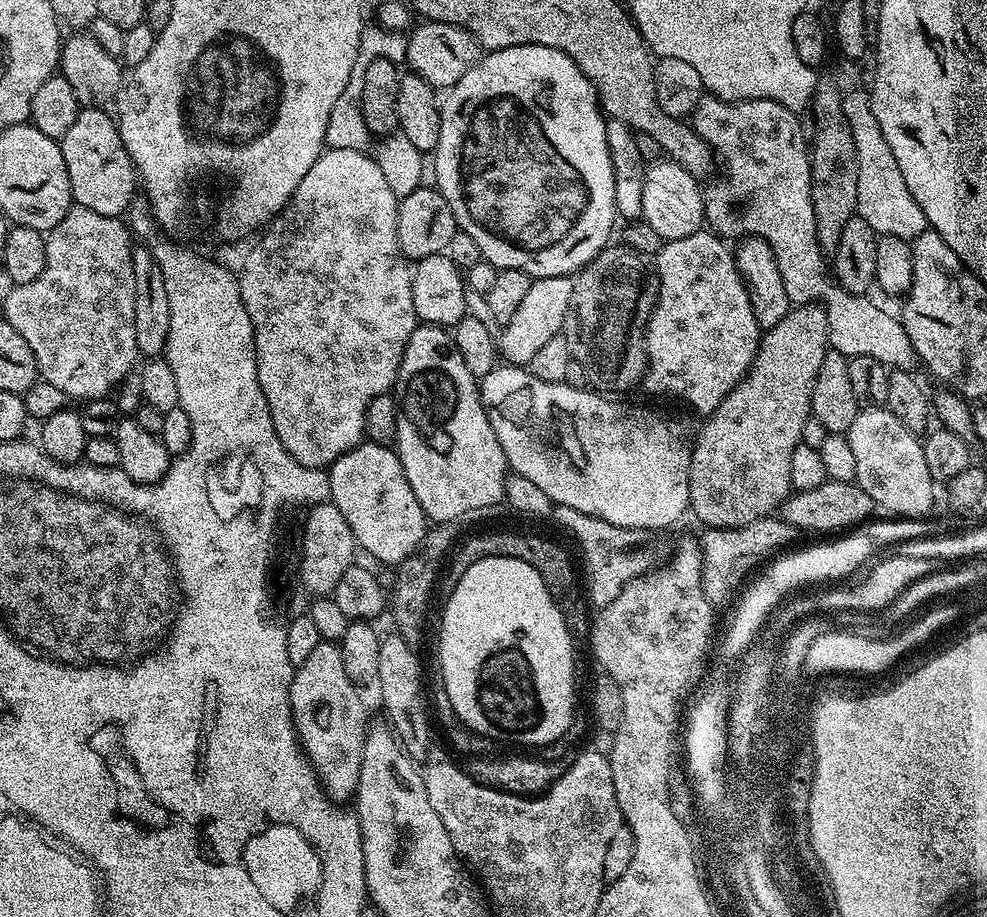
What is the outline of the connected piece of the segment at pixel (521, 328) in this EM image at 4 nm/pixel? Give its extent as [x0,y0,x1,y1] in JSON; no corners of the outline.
[498,276,572,366]

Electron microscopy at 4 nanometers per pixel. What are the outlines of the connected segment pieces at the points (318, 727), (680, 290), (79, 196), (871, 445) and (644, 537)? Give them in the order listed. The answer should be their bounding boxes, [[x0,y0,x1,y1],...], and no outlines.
[[290,640,370,802],[644,230,762,414],[58,107,138,218],[846,406,937,518],[554,504,657,610]]

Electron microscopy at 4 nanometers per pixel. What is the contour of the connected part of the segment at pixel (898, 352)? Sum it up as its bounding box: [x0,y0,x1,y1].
[690,94,918,370]

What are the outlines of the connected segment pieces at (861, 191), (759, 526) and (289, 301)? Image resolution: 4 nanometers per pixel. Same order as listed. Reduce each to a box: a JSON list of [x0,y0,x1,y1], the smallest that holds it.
[[843,89,928,242],[698,514,798,606],[238,147,418,469]]

